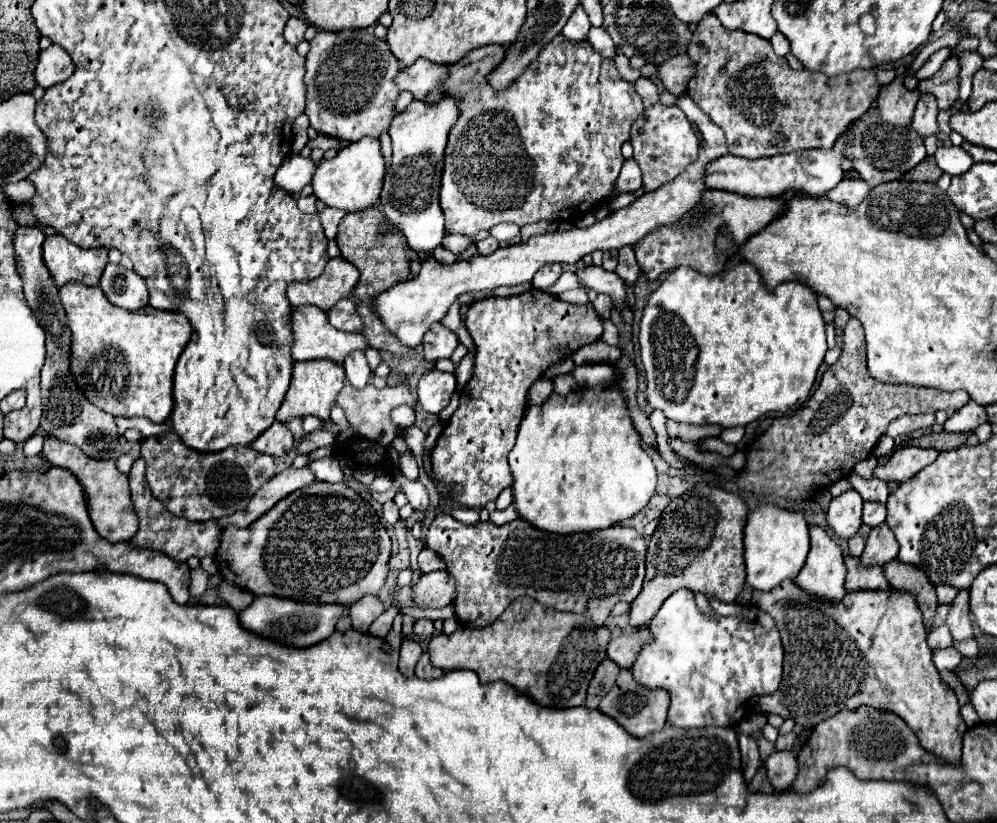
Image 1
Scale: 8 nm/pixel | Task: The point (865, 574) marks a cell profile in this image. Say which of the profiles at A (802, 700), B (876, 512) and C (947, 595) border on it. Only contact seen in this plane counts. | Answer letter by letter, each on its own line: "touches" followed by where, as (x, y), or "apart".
A: touches (869, 589)
B: apart
C: apart

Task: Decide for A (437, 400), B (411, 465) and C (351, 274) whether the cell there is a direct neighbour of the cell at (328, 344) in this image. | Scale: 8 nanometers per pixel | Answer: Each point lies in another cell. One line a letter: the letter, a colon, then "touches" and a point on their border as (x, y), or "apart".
A: apart
B: apart
C: touches (312, 305)

